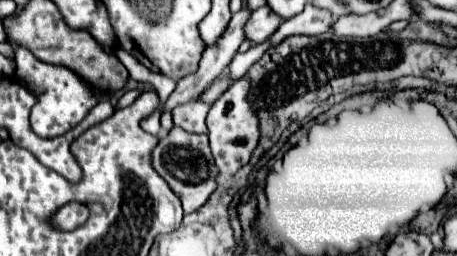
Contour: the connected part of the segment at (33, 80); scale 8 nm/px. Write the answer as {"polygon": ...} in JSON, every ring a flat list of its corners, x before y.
{"polygon":[[16,49,16,77,38,97,38,105,34,105,30,115,30,125,40,137,58,137,78,125,84,115,102,99,102,95,94,93,88,83,84,83,74,71,66,67,56,67,38,61,28,49]]}

